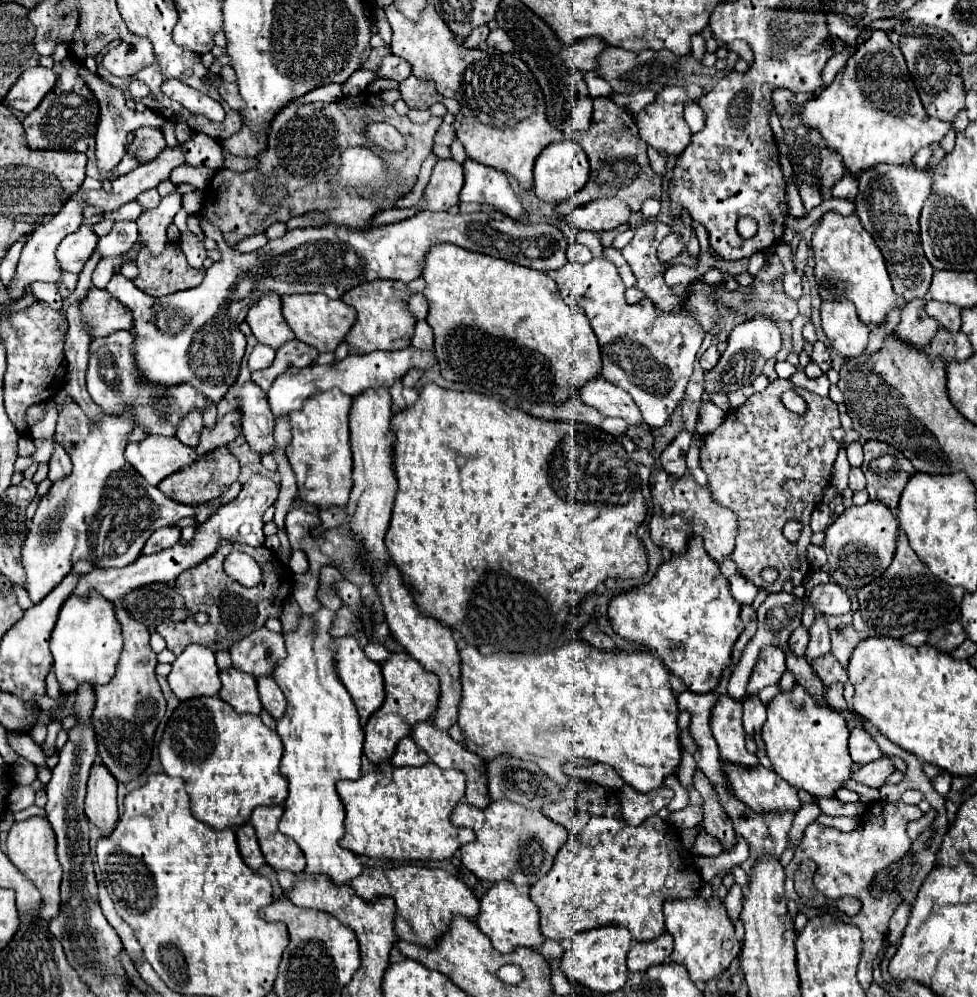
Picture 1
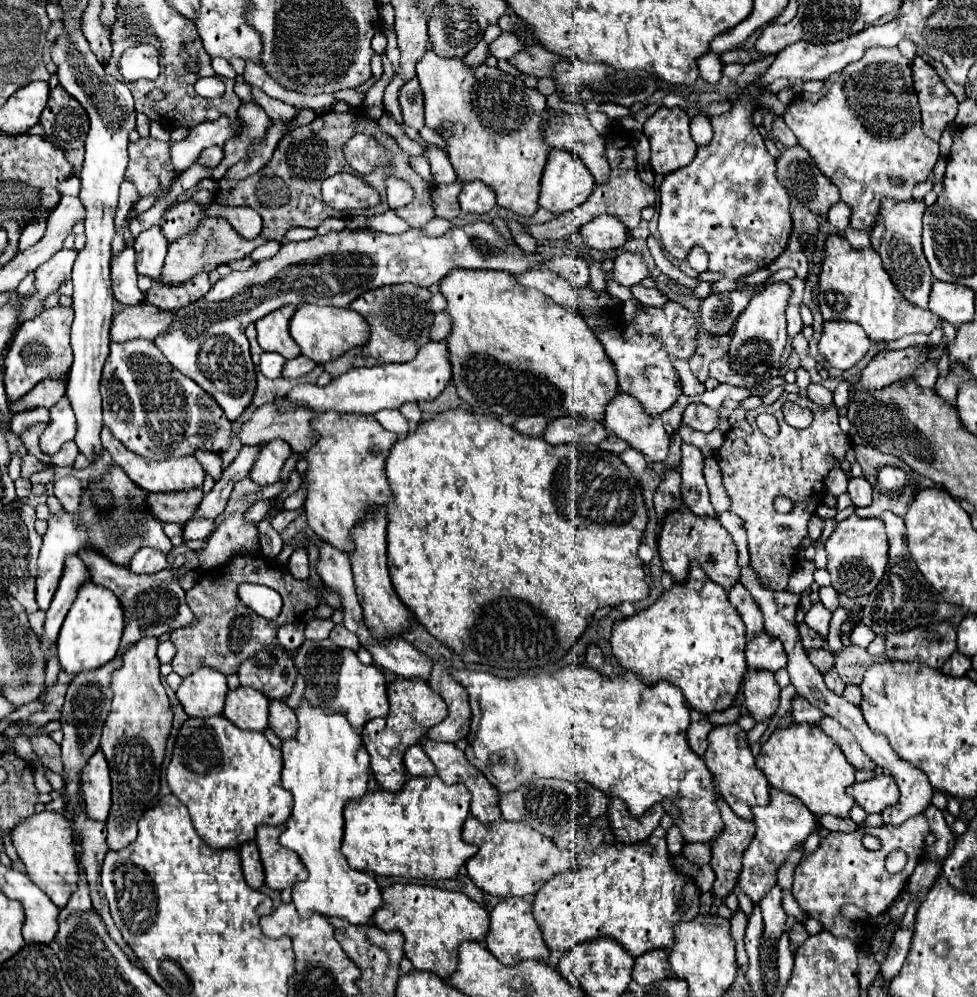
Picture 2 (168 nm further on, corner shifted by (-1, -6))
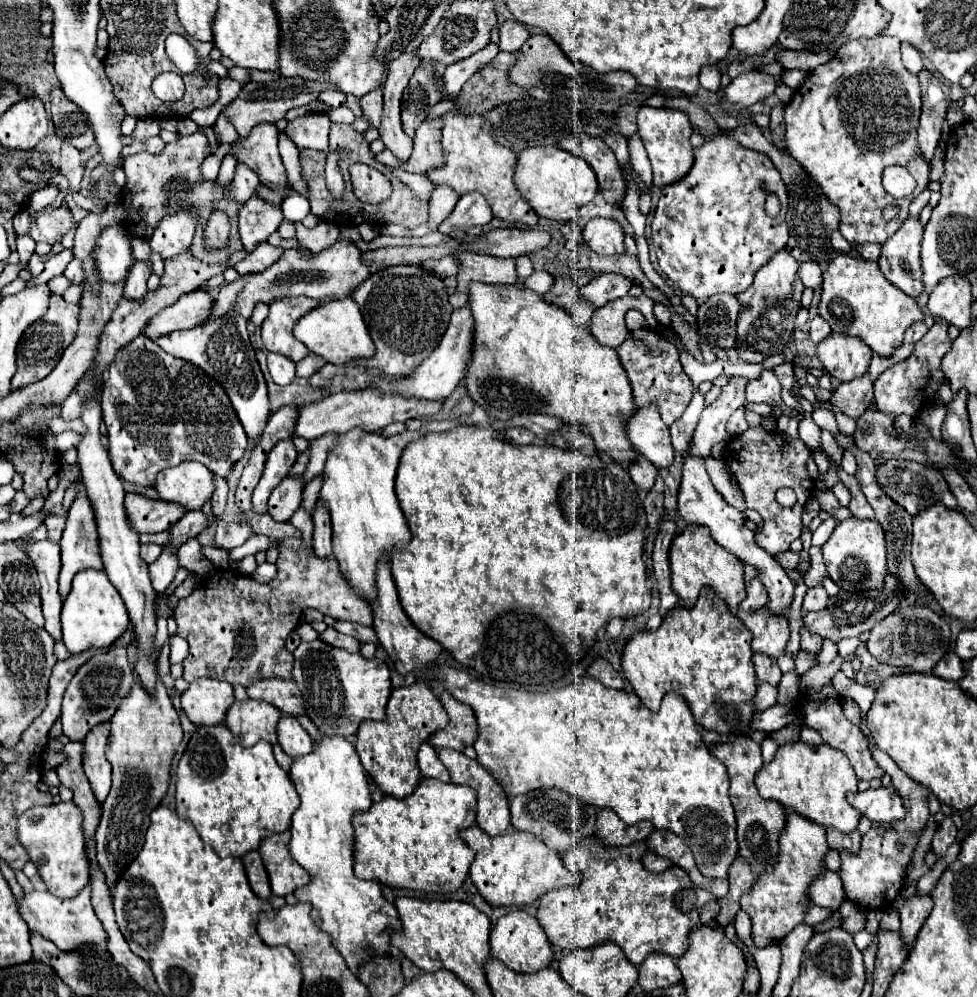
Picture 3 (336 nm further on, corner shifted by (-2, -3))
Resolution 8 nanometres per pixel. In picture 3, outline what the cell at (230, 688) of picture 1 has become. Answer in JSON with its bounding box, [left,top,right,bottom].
[226,699,280,745]

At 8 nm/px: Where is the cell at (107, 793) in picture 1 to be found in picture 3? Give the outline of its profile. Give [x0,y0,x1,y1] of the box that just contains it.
[84,723,110,805]

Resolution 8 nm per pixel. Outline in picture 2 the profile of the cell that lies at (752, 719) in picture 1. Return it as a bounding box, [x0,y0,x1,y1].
[743,670,779,722]

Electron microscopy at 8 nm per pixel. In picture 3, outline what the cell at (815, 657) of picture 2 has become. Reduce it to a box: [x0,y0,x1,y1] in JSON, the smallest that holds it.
[800,631,822,655]

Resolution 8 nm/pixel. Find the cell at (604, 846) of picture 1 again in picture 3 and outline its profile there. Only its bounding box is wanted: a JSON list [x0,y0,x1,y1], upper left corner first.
[536,841,704,965]

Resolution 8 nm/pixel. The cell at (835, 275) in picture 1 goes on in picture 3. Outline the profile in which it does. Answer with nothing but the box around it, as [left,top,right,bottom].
[818,253,926,355]

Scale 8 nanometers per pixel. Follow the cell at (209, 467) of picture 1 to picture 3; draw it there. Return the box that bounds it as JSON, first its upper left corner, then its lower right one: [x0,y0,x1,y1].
[126,493,186,533]

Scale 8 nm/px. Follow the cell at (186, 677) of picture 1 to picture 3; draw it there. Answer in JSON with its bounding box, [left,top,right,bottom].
[182,677,232,725]

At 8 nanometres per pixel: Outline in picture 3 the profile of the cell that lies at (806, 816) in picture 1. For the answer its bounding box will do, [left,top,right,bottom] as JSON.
[804,903,830,927]

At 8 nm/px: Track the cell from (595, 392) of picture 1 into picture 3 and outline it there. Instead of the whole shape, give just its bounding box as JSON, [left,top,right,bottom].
[626,405,674,469]

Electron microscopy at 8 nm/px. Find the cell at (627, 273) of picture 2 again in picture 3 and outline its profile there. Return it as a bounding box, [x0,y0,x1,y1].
[580,273,632,307]

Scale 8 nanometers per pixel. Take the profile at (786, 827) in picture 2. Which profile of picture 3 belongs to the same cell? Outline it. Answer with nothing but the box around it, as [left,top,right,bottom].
[740,813,828,947]

